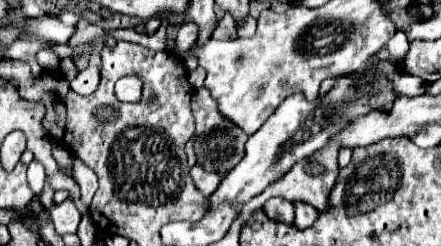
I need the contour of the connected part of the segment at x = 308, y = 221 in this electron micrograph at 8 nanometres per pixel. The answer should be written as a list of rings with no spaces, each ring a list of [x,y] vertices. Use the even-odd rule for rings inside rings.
[[[299,200],[293,202],[293,206],[295,206],[295,226],[305,228],[305,226],[311,226],[317,220],[317,210],[313,206],[299,202]]]

